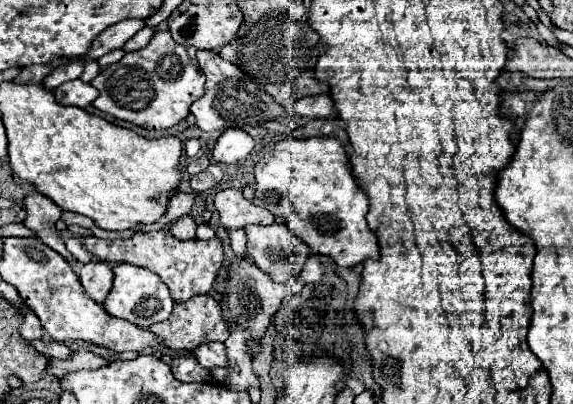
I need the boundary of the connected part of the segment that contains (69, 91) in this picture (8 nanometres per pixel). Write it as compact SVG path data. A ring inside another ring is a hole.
M77 79L77 81L63 83L61 87L57 87L53 91L53 95L55 95L59 105L73 105L73 107L85 109L95 101L95 95L99 95L99 93L89 83Z

